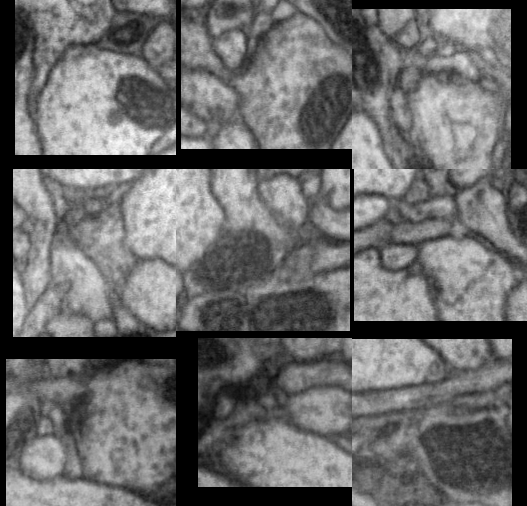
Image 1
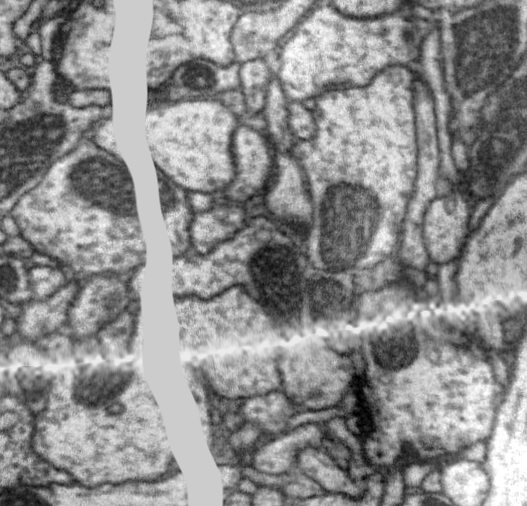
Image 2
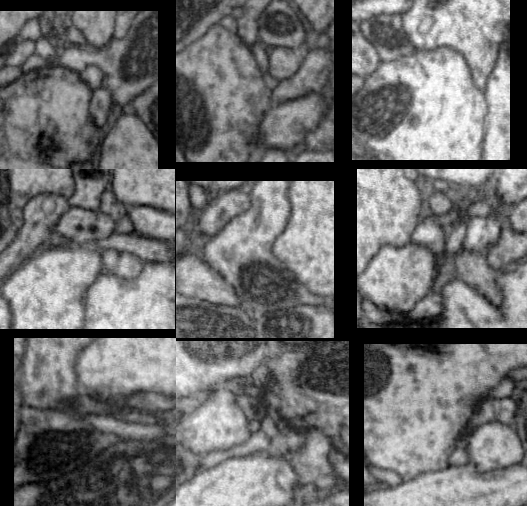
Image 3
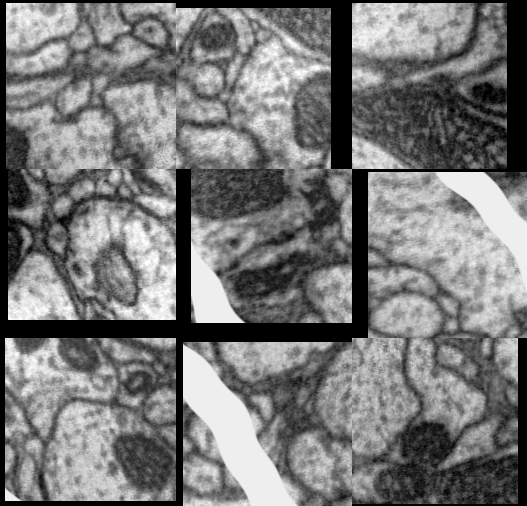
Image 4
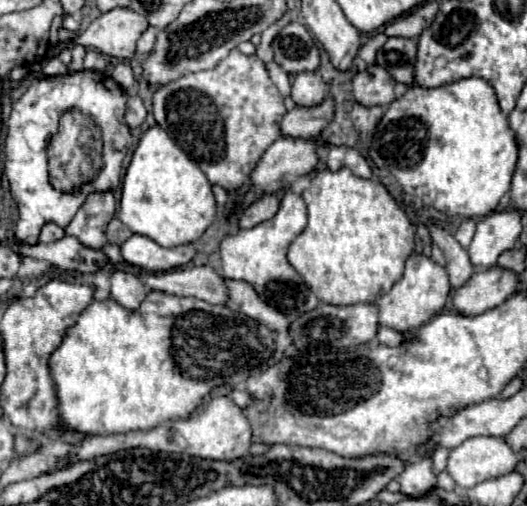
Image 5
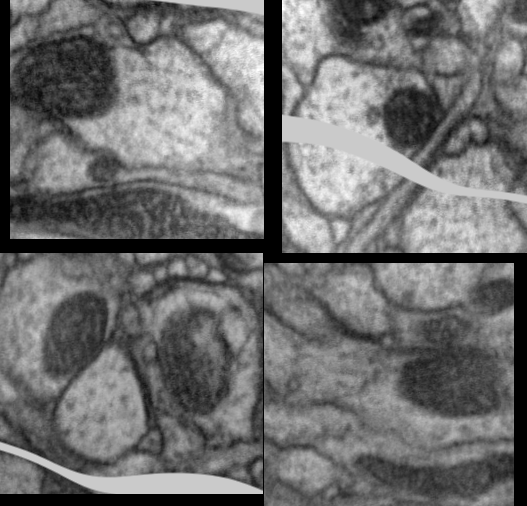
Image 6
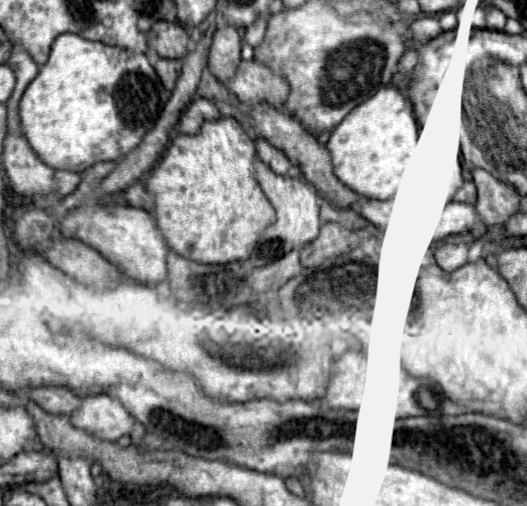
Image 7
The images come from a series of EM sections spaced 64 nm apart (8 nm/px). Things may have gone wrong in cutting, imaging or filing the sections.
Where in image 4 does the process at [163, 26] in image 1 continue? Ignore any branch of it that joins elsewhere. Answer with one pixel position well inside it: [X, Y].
[165, 406]

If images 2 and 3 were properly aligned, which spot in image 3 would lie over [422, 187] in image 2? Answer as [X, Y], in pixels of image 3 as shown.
[182, 401]

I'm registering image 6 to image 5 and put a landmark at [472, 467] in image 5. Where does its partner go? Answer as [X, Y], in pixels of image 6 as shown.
[304, 476]

